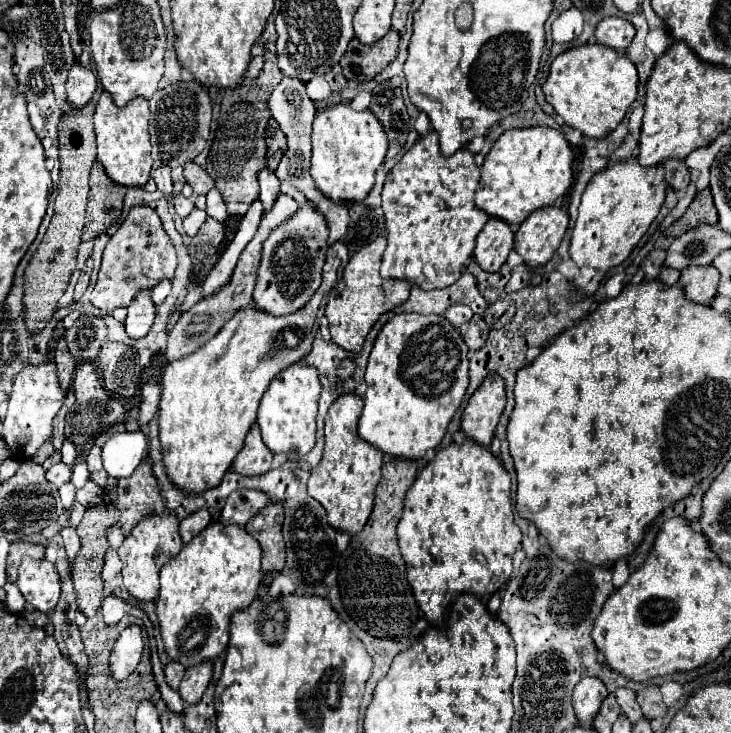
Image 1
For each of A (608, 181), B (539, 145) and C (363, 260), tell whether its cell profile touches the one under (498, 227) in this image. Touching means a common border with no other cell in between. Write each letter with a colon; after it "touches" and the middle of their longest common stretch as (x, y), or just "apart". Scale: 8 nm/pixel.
A: apart
B: touches (500, 219)
C: apart

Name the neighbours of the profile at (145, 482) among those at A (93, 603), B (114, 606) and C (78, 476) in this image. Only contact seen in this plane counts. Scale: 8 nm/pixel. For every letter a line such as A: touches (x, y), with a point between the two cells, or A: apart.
A: touches (118, 512)
B: apart
C: apart

